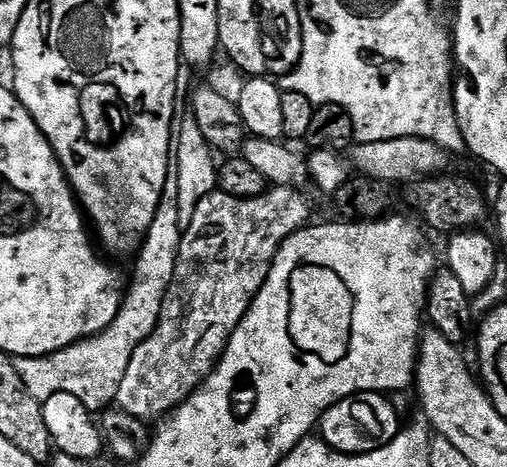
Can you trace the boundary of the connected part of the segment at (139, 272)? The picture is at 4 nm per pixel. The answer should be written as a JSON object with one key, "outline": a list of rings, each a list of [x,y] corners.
{"outline":[[[158,214],[155,222],[151,222],[145,243],[135,256],[137,265],[133,268],[134,284],[132,280],[128,285],[119,314],[115,322],[107,326],[107,330],[58,352],[46,356],[23,356],[16,361],[19,378],[23,378],[23,386],[31,398],[44,402],[51,398],[51,394],[75,394],[75,398],[79,398],[79,402],[83,402],[83,406],[93,414],[108,409],[116,401],[123,374],[127,374],[127,362],[131,362],[131,354],[135,354],[135,350],[155,330],[163,310],[163,298],[175,274],[183,220],[165,215]]]}

